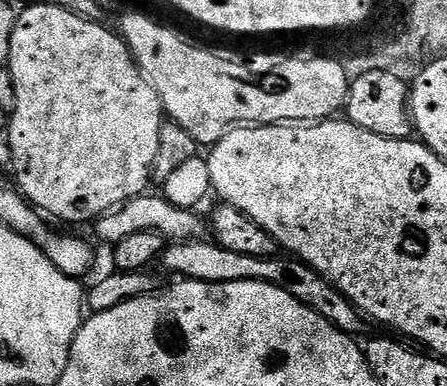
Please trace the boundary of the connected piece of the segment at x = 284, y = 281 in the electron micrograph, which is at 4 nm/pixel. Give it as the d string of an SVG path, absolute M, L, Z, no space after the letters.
M194 240L191 242L174 242L166 245L160 259L160 265L165 265L173 274L181 274L182 279L194 282L266 282L283 288L283 292L291 292L295 300L307 304L323 320L327 320L339 332L350 336L358 336L365 330L367 319L360 310L330 284L323 275L315 272L306 262L300 262L292 256L274 256L272 258L260 258L259 256L243 256L240 252L231 252L212 240Z

